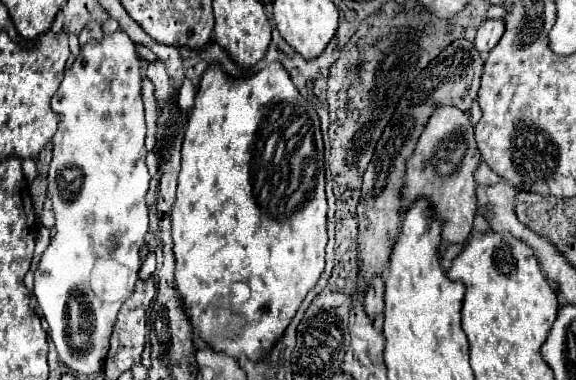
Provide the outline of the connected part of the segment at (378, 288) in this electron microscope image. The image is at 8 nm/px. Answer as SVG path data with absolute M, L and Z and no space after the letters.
M376 277L364 295L364 309L366 315L376 321L384 313L384 281Z

